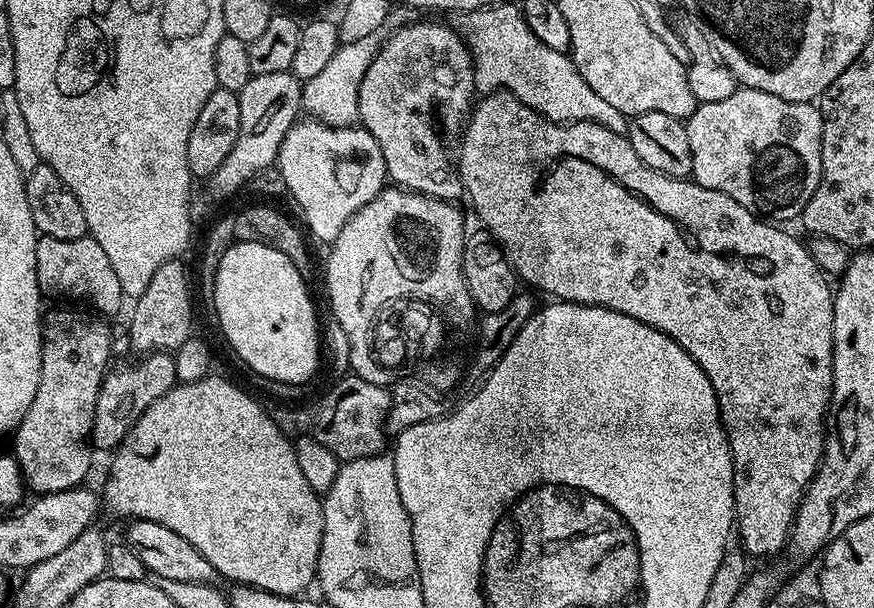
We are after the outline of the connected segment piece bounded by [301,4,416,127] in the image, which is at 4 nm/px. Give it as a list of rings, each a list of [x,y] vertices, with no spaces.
[[[393,5],[382,25],[378,26],[367,37],[358,38],[355,42],[341,44],[334,57],[330,58],[325,69],[317,77],[305,81],[303,85],[303,98],[301,107],[313,119],[318,119],[324,124],[336,127],[351,127],[359,121],[358,91],[361,89],[362,79],[370,62],[374,60],[380,46],[385,43],[398,29],[404,28],[408,23],[413,23],[416,18],[415,9],[405,5]]]

